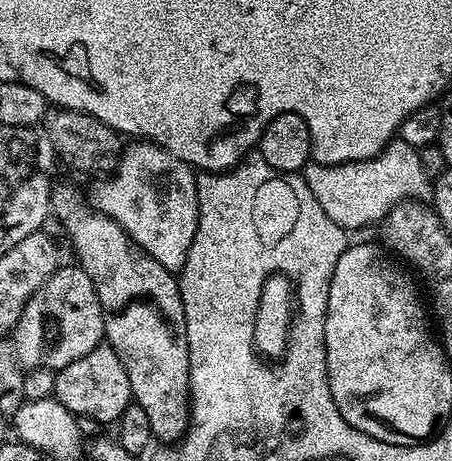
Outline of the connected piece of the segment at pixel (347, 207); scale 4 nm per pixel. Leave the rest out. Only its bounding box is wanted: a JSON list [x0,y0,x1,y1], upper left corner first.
[304,136,432,232]

